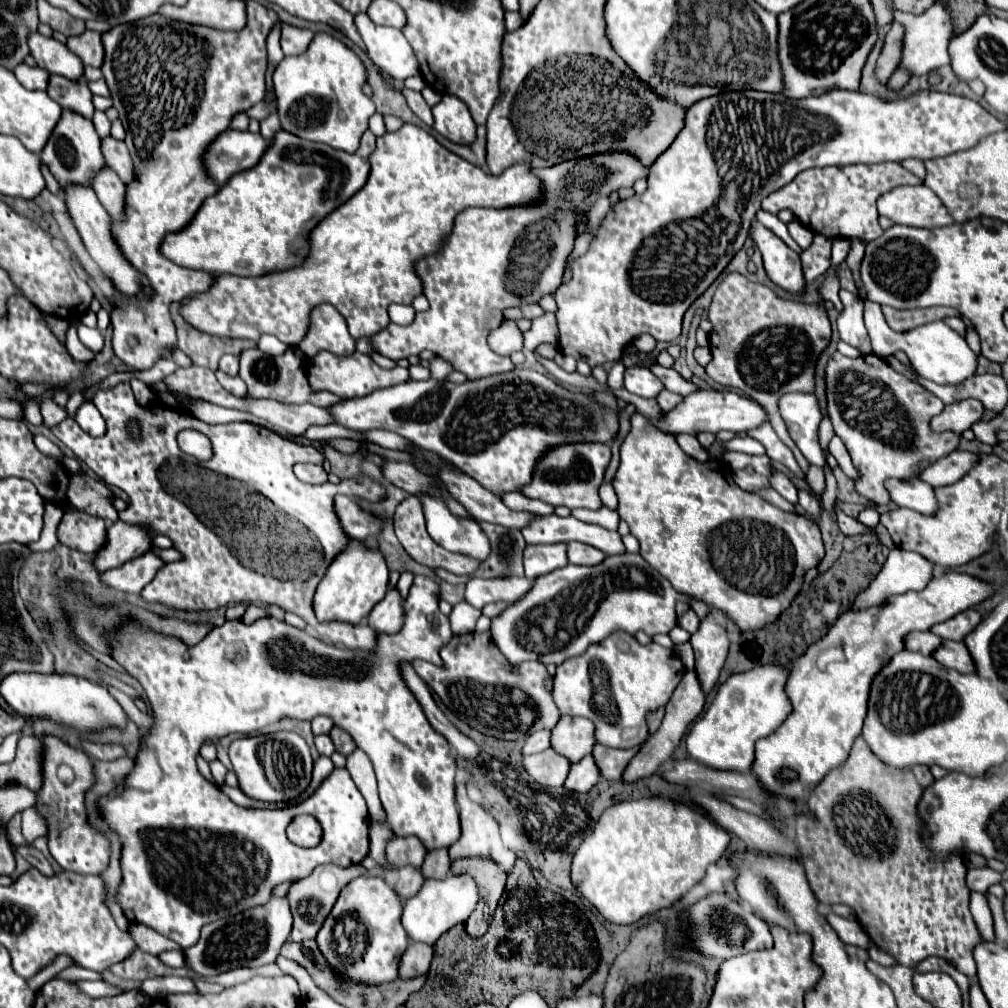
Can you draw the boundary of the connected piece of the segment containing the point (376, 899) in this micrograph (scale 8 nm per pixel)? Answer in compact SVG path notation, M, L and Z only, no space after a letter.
M360 876L340 892L336 906L316 936L318 948L338 980L364 986L396 980L400 954L408 948L408 936L400 924L400 914L402 902L382 878Z

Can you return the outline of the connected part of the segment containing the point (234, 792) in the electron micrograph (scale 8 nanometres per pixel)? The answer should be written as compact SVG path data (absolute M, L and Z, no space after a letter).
M222 786L220 788L234 804L242 806L242 808L268 808L268 804L262 804L262 802L256 802L252 798L248 798L240 788L230 788L230 786Z

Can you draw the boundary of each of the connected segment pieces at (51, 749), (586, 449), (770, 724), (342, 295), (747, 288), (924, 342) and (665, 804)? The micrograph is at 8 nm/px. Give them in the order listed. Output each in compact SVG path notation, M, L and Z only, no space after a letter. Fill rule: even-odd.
M46 736L44 742L46 742L44 786L42 786L42 790L38 790L36 808L48 820L50 854L64 870L78 872L78 874L100 874L108 866L110 842L88 824L86 812L84 812L84 794L94 782L92 760L84 752L70 748L68 744L64 744L62 740L58 740L54 736ZM60 766L68 766L74 770L74 778L70 782L60 780L60 776L58 776Z
M572 442L560 444L546 450L534 468L532 480L520 488L520 492L528 498L544 500L554 506L568 506L568 508L590 508L596 510L602 502L598 496L598 488L604 478L604 470L610 462L610 446L600 442Z
M756 666L748 672L732 674L718 690L710 708L694 722L686 734L688 754L714 770L748 772L754 760L756 740L772 734L790 714L784 682L788 672L780 666Z
M404 124L400 130L396 132L386 132L384 136L376 138L376 150L372 152L370 156L370 164L372 164L372 170L370 170L370 176L368 176L368 182L362 186L362 190L358 190L348 202L344 202L342 206L338 206L336 210L332 210L308 236L310 240L310 252L308 256L302 260L300 266L294 266L294 268L288 268L288 270L278 270L278 272L270 272L270 274L262 274L262 276L232 276L232 274L218 274L212 282L212 286L206 290L206 292L198 292L198 294L192 294L186 302L180 304L180 316L190 324L194 326L196 330L204 332L204 334L210 334L210 336L218 336L218 338L248 338L248 340L254 340L258 342L262 334L272 334L276 338L280 338L284 344L288 346L296 346L304 334L306 334L306 328L308 328L308 314L314 306L322 304L322 302L330 302L334 304L340 314L346 318L348 322L348 328L350 328L350 334L358 340L360 336L370 336L370 334L376 334L380 330L384 330L388 324L390 324L390 316L388 316L388 306L390 304L412 304L412 300L416 296L420 296L424 292L424 286L420 282L420 276L416 274L416 262L422 260L424 256L428 254L438 254L440 248L444 246L444 240L452 234L452 228L454 228L454 218L456 214L460 214L462 210L466 208L472 208L472 206L478 206L478 208L504 208L504 206L520 206L520 204L528 204L528 202L536 202L536 198L540 196L540 180L536 176L530 174L530 168L526 164L518 164L518 166L512 166L508 168L504 174L500 176L492 176L492 174L486 174L482 172L478 166L466 162L464 158L460 158L458 154L450 152L448 148L444 148L432 134L428 134L424 128L420 126L414 126L414 124Z
M730 272L716 288L708 320L714 324L710 332L712 362L706 366L708 376L760 402L770 414L774 432L793 450L798 465L806 473L810 464L790 438L778 414L778 400L788 392L814 392L816 362L832 338L826 308L782 300L770 288L750 282L740 272Z
M866 300L864 302L864 324L868 328L868 334L872 340L872 350L876 356L890 356L896 350L904 350L906 356L910 358L912 368L926 380L932 380L932 382L944 384L944 386L958 386L976 374L978 354L970 350L970 346L962 334L958 334L956 330L946 326L942 320L912 328L908 332L894 332L886 324L880 304Z
M640 798L620 802L608 808L594 832L584 838L572 858L570 878L576 890L602 914L610 924L634 924L644 916L656 914L660 908L672 906L694 884L698 884L710 862L718 862L728 848L730 836L716 826L706 814L688 804L676 804L666 798Z

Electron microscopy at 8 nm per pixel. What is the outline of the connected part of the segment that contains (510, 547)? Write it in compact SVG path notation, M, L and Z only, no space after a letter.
M480 522L482 530L486 532L492 552L484 564L472 574L472 576L454 576L446 570L436 570L436 576L450 582L460 584L468 582L470 578L496 578L496 576L524 576L522 566L522 552L526 548L526 542L522 538L520 530L508 530L504 526L496 526L490 522Z

